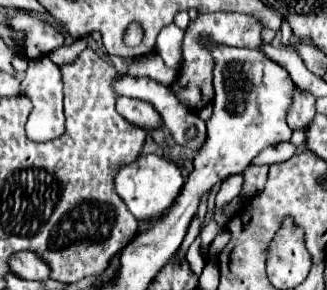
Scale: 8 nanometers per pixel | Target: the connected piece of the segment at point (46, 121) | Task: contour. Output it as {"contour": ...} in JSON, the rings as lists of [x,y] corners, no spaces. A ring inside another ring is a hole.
{"contour":[[[49,56],[35,58],[29,62],[25,78],[21,80],[21,94],[29,96],[33,109],[30,113],[25,129],[31,140],[47,140],[57,138],[65,131],[65,116],[63,108],[63,83],[59,67]]]}

